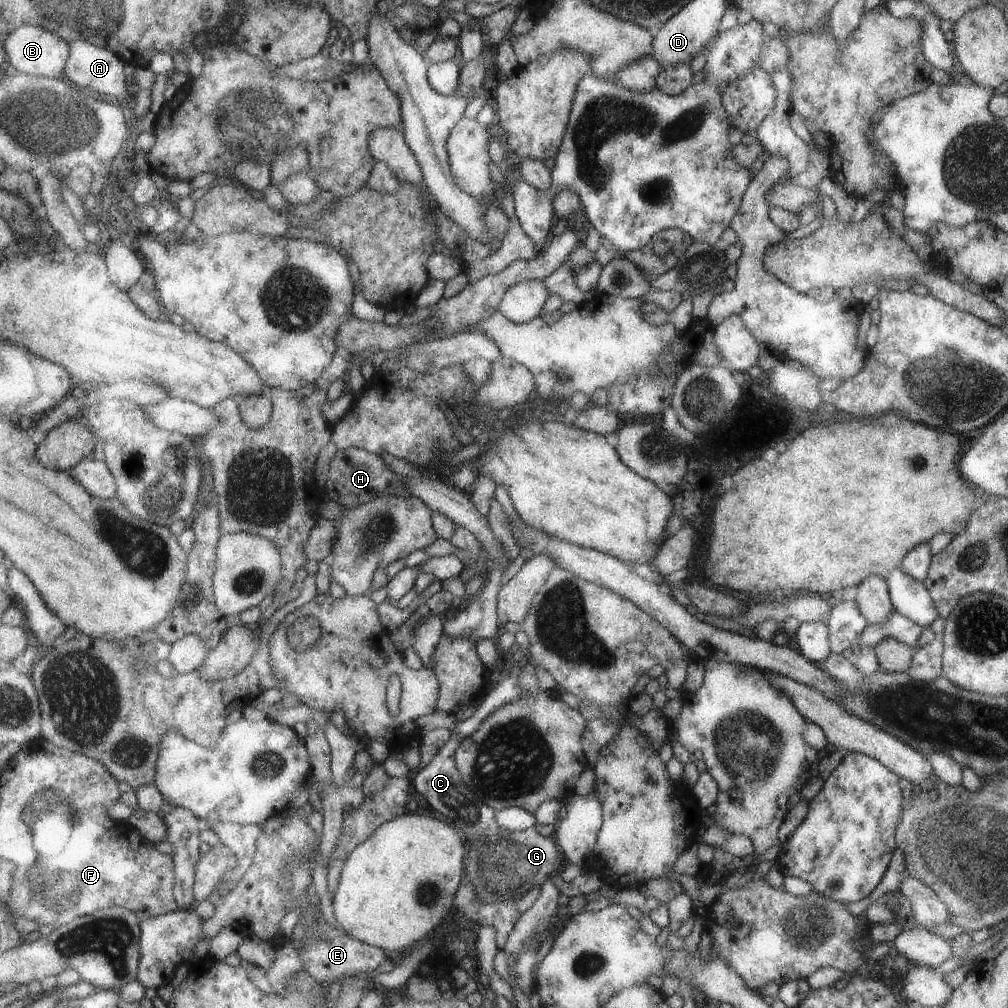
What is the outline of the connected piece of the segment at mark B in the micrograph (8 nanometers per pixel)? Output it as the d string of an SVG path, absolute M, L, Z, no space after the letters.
M23 25L8 36L5 42L7 64L19 73L36 77L62 78L70 55L70 43L41 25Z

